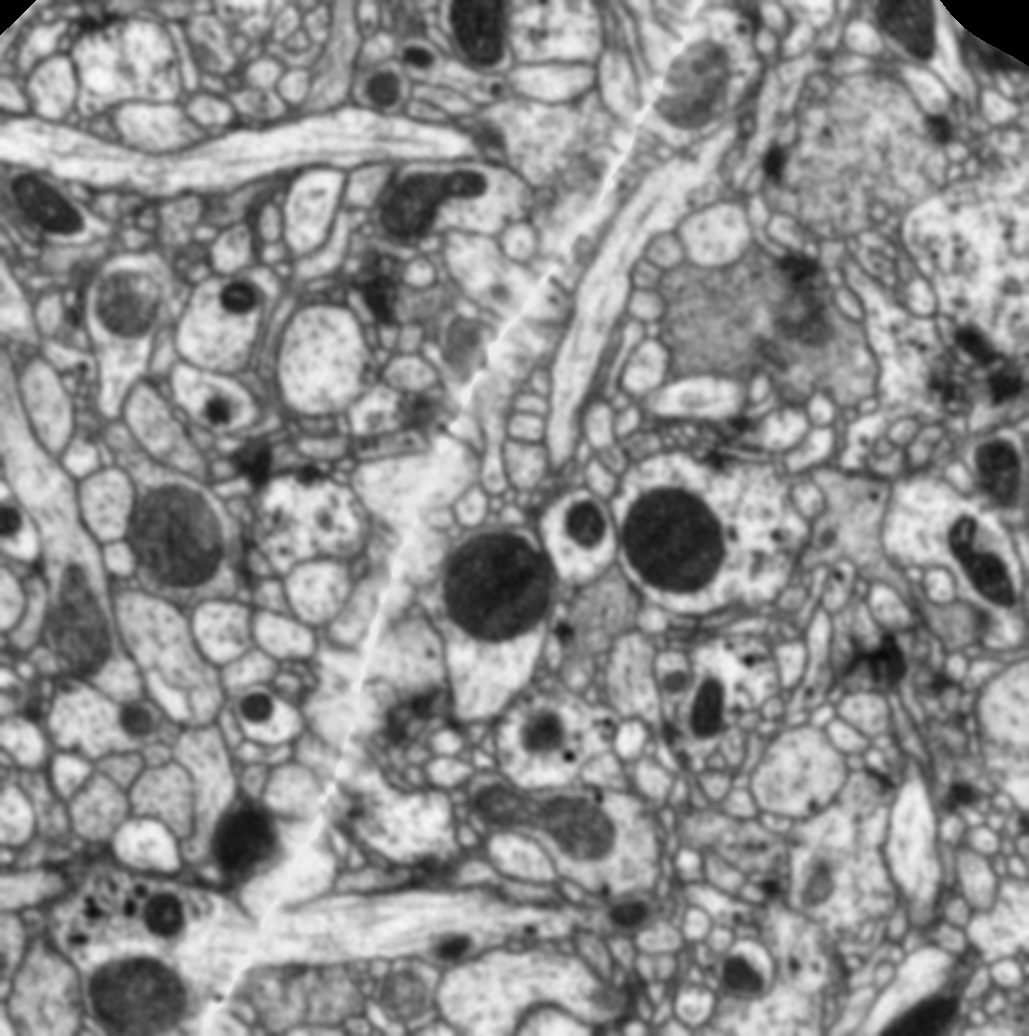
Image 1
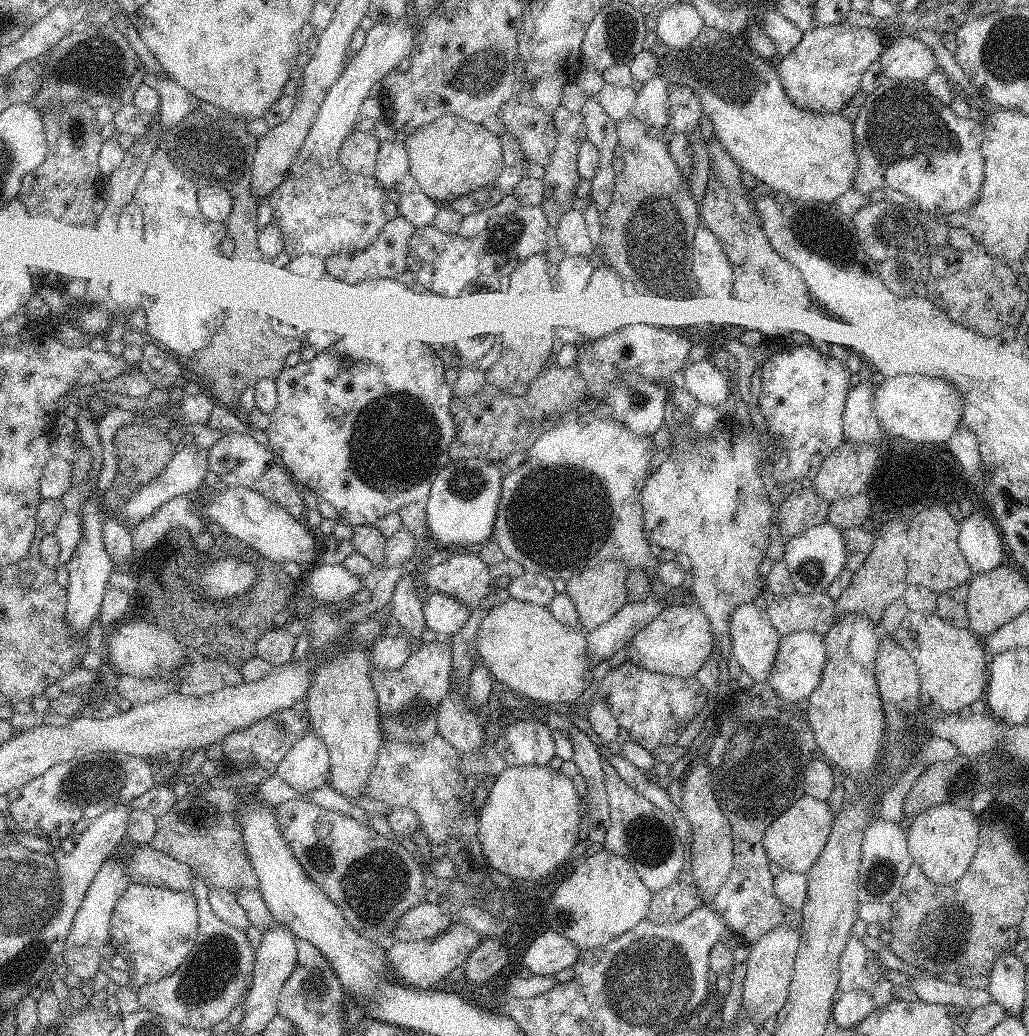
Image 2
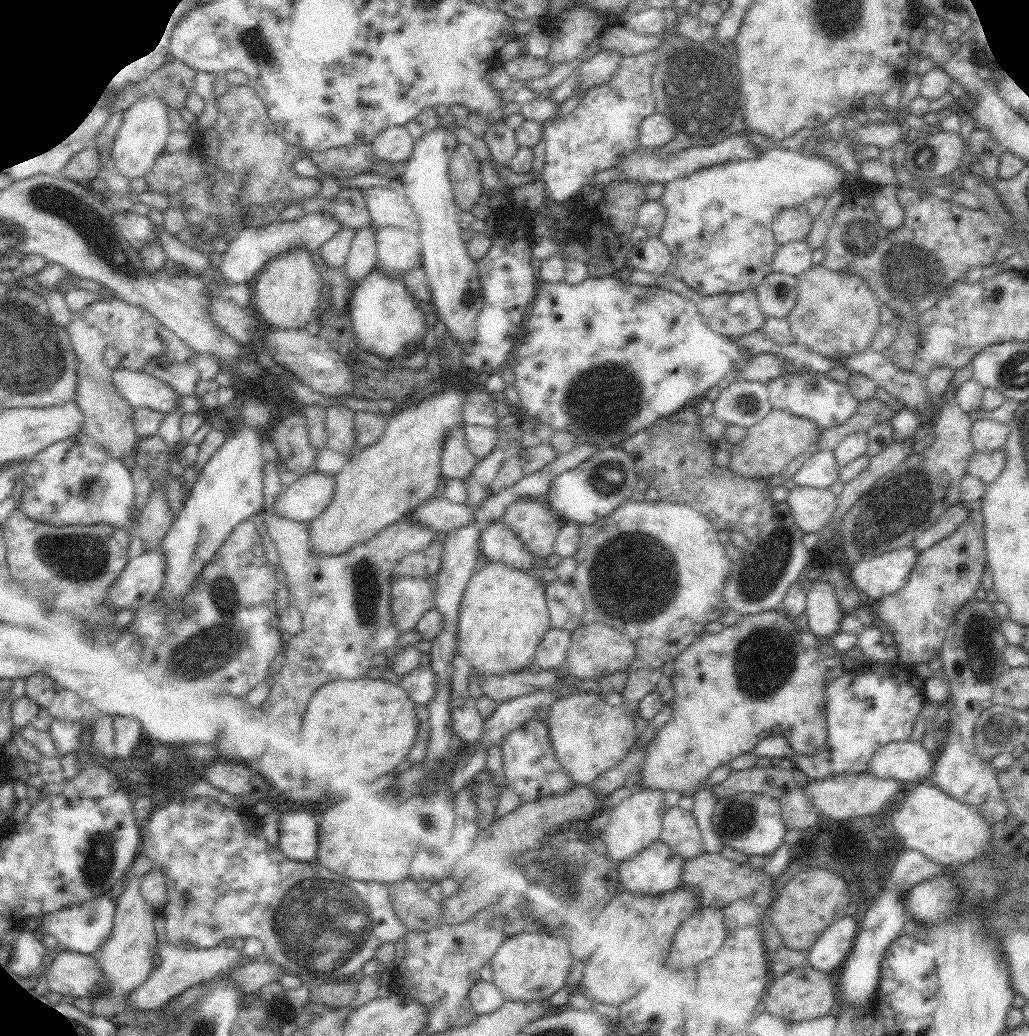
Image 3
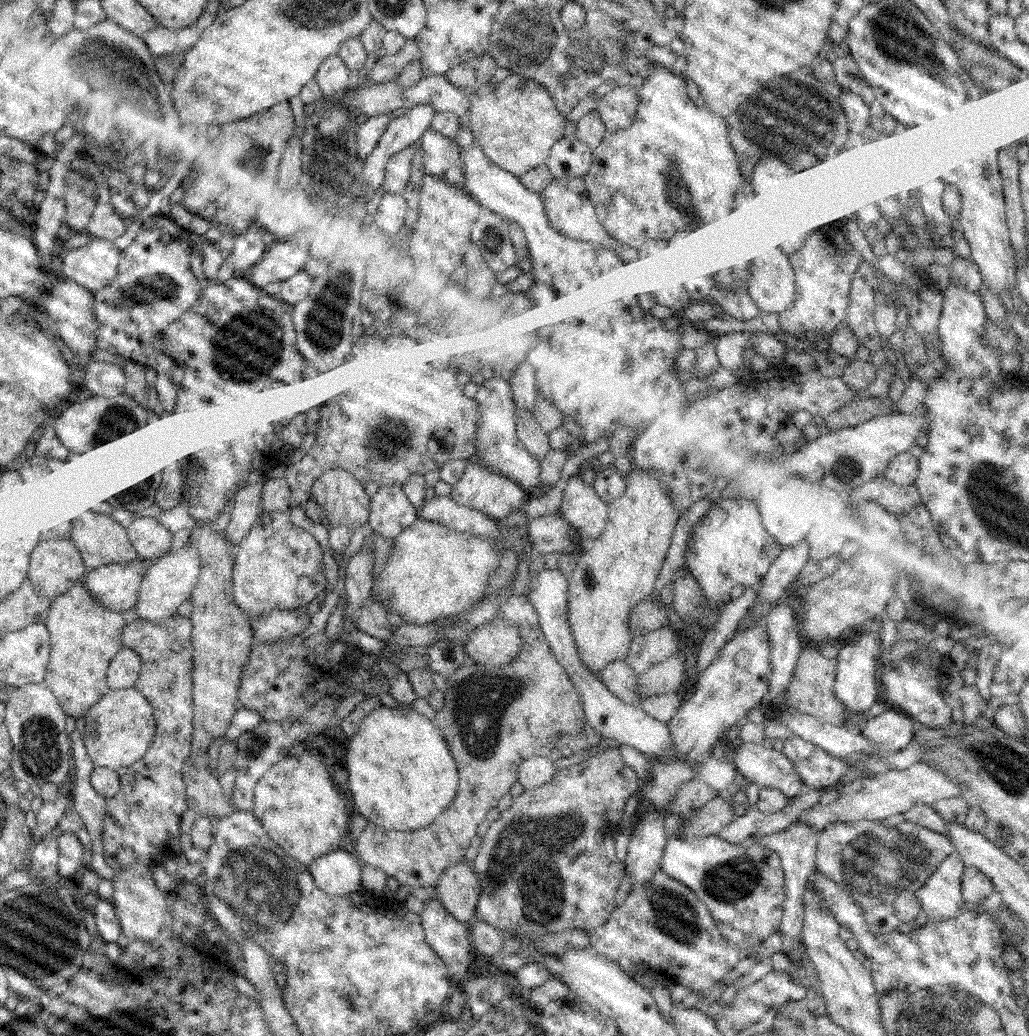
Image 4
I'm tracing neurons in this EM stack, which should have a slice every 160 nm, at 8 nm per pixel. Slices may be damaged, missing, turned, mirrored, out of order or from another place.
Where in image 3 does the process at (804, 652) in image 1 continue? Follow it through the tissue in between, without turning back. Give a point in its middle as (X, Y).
(730, 315)

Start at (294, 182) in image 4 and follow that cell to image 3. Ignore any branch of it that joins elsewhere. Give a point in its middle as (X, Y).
(955, 515)

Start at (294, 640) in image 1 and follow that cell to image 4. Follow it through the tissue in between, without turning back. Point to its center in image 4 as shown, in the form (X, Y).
(171, 582)

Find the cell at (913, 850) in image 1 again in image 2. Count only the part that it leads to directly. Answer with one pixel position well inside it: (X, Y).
(324, 209)

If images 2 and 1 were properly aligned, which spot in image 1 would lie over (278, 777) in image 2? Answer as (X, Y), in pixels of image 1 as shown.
(549, 225)

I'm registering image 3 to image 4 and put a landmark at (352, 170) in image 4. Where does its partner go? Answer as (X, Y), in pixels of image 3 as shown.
(880, 486)

